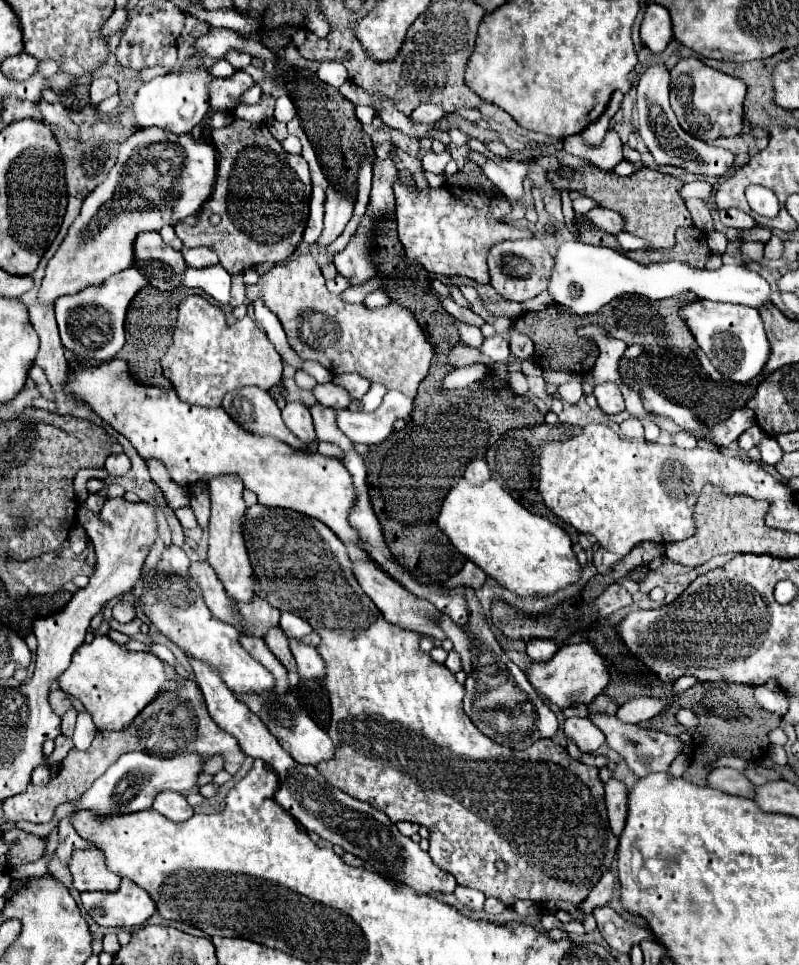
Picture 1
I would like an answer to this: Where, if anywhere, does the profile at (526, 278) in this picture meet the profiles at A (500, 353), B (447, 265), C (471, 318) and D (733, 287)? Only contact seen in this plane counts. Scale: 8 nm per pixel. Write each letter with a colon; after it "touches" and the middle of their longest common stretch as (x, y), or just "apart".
A: apart
B: touches (498, 243)
C: apart
D: touches (549, 274)

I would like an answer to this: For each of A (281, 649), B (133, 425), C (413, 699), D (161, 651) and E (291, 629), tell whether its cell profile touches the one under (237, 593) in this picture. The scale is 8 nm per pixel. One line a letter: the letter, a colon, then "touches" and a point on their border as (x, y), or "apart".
A: apart
B: touches (229, 473)
C: touches (245, 543)
D: apart
E: apart

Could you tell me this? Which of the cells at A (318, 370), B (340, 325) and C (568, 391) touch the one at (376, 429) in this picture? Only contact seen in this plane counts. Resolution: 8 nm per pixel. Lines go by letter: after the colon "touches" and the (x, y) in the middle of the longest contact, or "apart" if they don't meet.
A: apart
B: touches (402, 392)
C: apart

